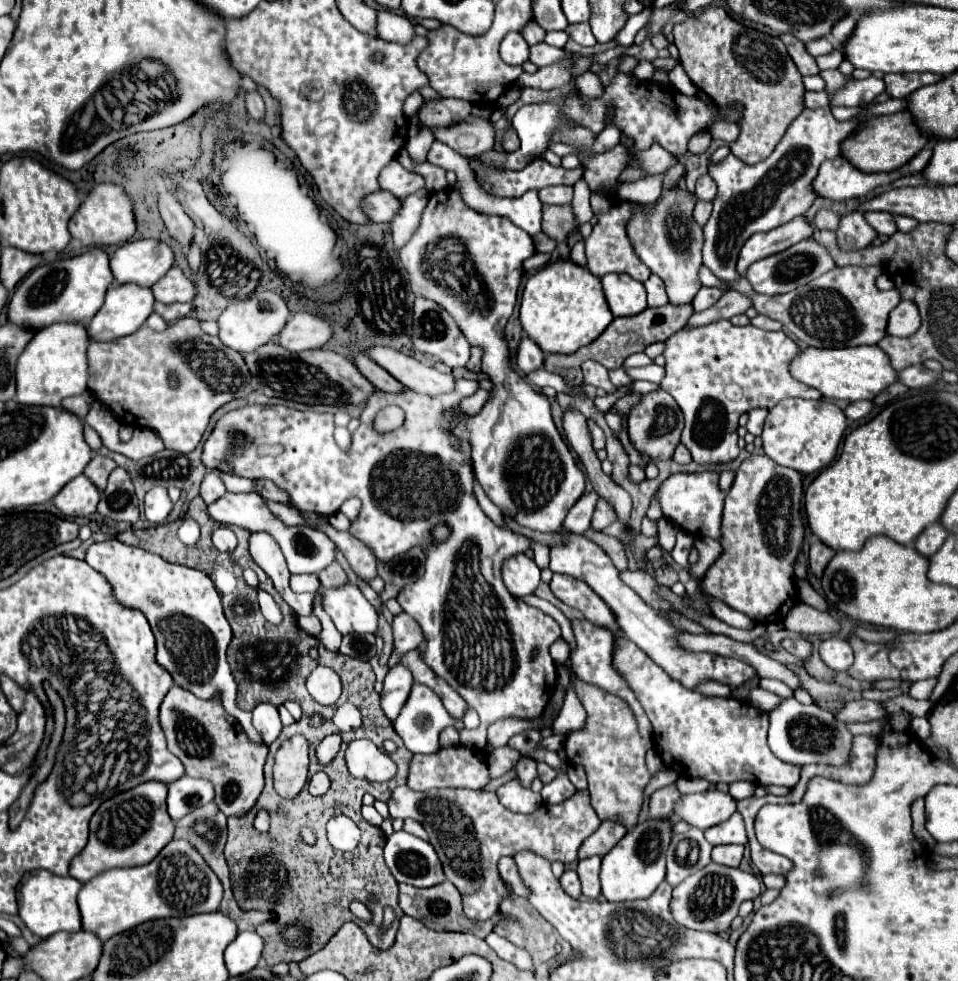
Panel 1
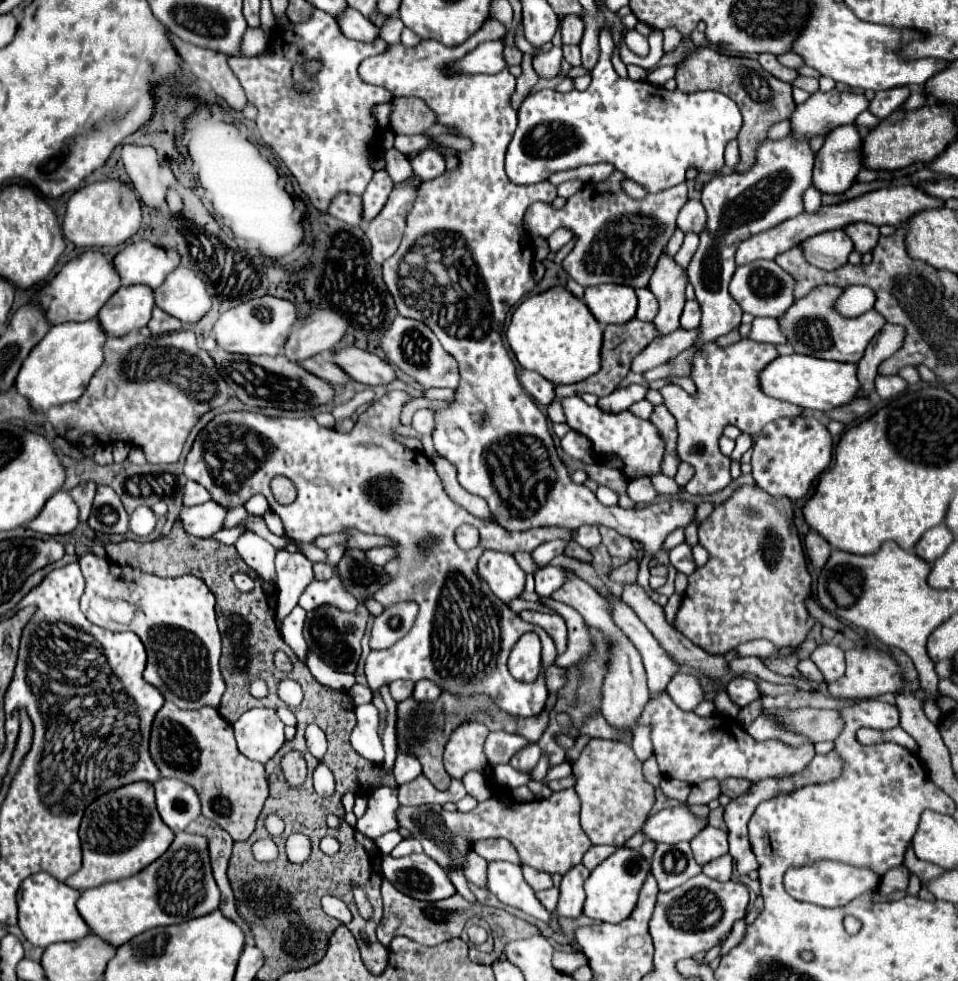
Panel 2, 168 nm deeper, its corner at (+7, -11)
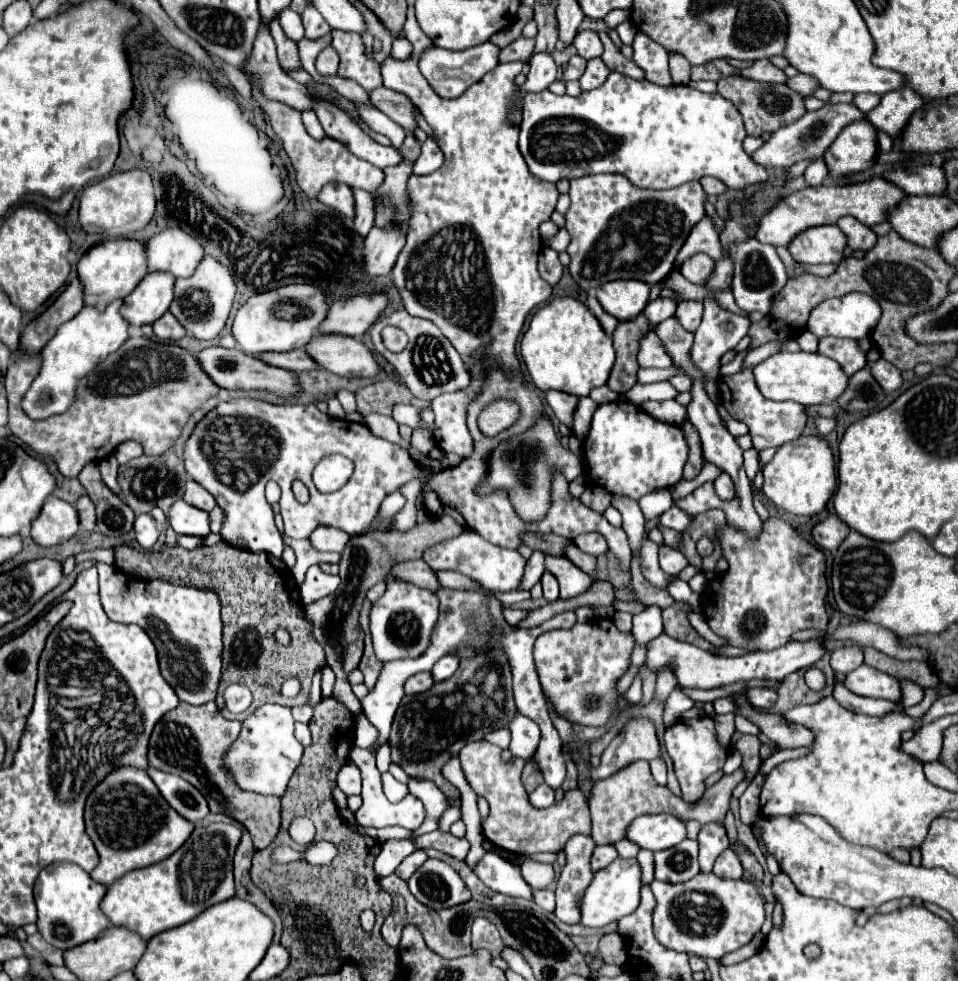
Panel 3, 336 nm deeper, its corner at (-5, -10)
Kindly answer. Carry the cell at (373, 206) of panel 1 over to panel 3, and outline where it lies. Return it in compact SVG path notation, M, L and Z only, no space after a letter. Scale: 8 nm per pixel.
M332 184L332 186L324 186L324 190L320 192L318 198L322 204L338 210L340 214L354 218L354 194L350 186L344 184Z

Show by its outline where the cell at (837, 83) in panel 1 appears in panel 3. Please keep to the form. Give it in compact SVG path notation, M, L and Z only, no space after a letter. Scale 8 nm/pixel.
M798 74L794 78L788 78L786 82L792 90L796 90L800 96L810 96L814 90L820 88L820 82L816 82L816 78L808 76L808 74Z

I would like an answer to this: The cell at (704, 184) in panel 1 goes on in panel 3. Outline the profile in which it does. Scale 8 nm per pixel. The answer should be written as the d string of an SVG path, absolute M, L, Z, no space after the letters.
M708 214L692 228L688 240L684 242L684 246L676 258L676 262L682 264L686 258L690 258L692 254L698 254L698 252L708 254L710 258L720 258L720 254L722 254L714 220Z

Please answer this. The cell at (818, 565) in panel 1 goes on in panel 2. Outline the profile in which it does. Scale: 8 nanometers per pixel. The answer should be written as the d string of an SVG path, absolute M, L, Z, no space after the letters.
M808 531L806 539L804 539L804 547L806 547L806 555L810 559L810 563L816 569L822 569L824 563L828 561L828 555L832 553L832 547L826 543L826 539L822 535L818 535L816 531Z

